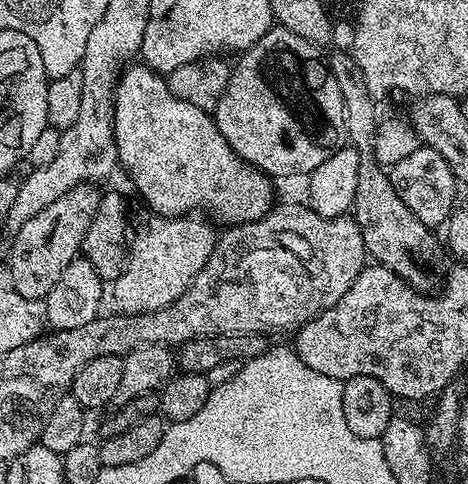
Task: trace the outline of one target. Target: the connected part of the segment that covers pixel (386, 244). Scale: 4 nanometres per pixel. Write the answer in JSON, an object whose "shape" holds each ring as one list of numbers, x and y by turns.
{"shape":[[373,144,368,148,356,148,360,154,356,196,352,207,352,216,359,229,367,255,392,272,399,274,413,289,422,293,432,290,436,274,445,273,449,257,445,245,437,233,420,223,410,208,402,202,394,190,391,175,382,170,373,154]]}

